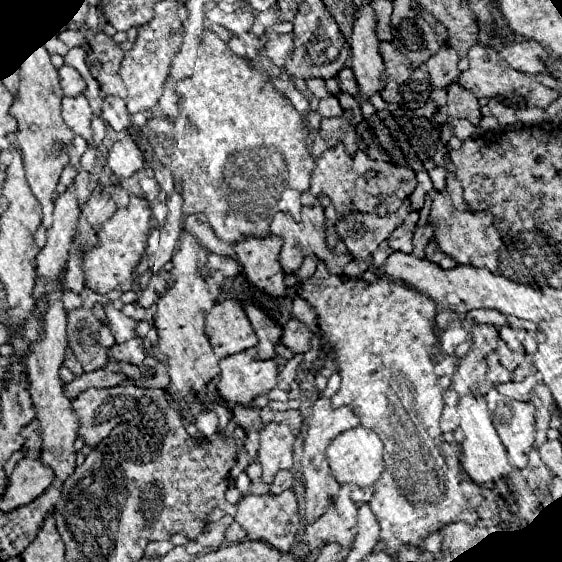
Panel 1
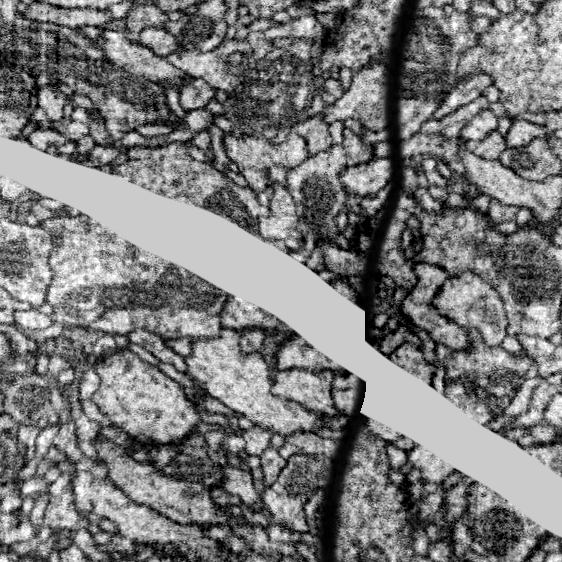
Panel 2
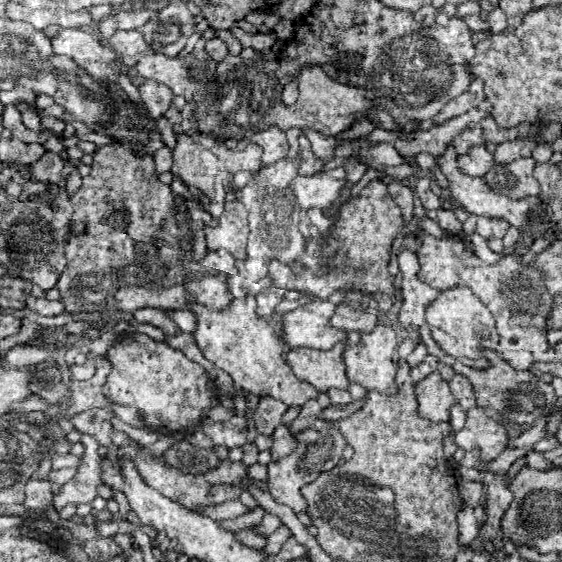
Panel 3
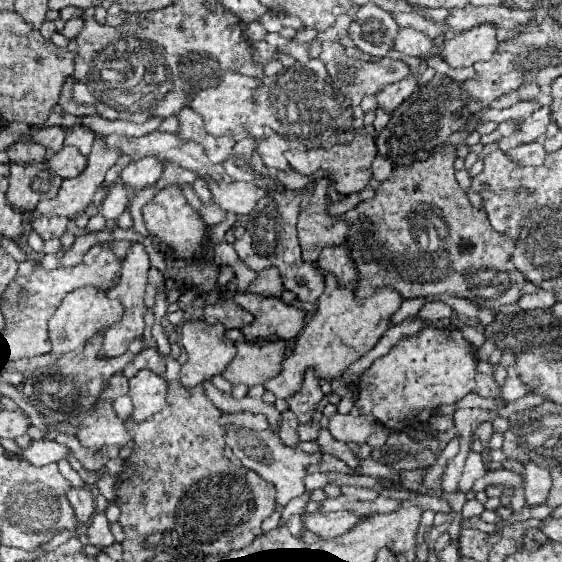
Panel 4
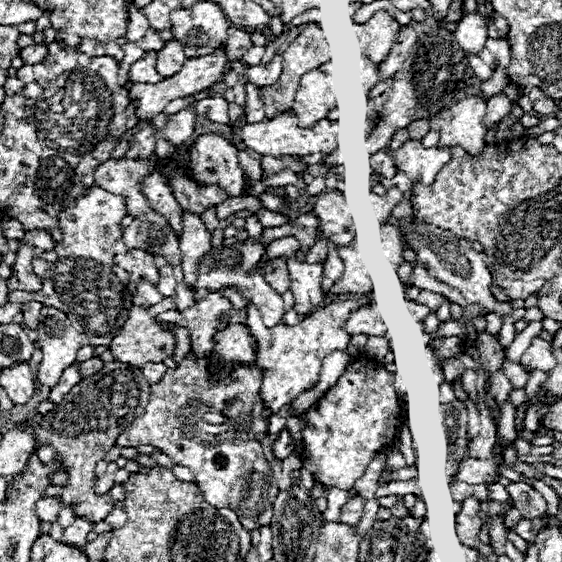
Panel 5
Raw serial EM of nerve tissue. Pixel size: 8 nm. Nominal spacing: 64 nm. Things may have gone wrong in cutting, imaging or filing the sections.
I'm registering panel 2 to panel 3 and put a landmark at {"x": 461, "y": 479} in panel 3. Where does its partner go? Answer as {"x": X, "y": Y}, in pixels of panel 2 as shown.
{"x": 412, "y": 496}

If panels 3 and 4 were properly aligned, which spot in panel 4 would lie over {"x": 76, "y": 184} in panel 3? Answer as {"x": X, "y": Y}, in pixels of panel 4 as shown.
{"x": 468, "y": 188}

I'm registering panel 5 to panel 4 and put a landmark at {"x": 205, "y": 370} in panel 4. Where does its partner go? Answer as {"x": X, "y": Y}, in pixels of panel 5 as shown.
{"x": 388, "y": 214}

